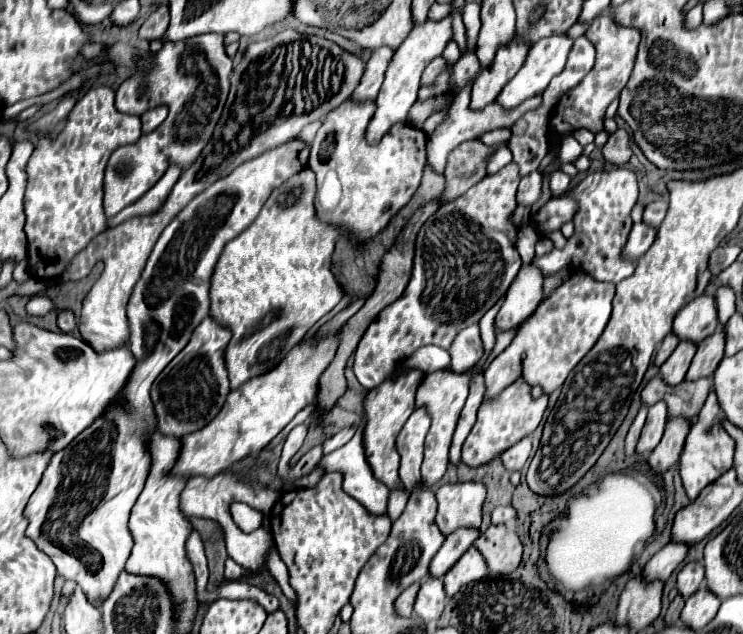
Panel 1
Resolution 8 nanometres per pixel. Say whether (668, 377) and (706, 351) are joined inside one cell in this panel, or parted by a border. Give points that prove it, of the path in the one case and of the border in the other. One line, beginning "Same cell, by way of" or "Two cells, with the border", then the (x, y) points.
Two cells, with the border (684, 381), (689, 366), (691, 365), (693, 356), (697, 351), (697, 345)

